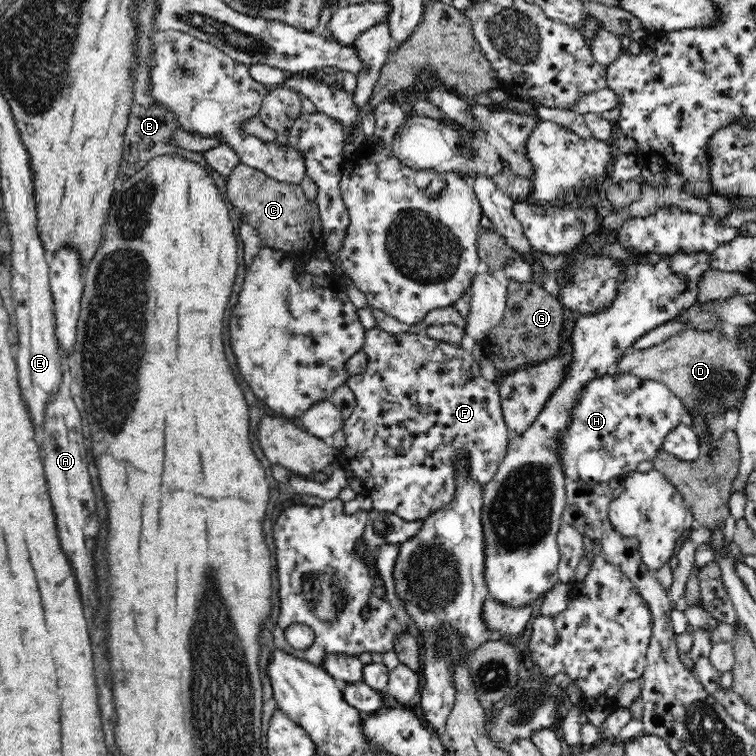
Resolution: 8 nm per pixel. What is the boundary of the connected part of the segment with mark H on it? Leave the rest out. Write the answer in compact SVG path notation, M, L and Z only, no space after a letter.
M615 370L608 375L592 378L586 382L581 398L573 406L573 417L564 432L557 439L557 452L560 453L560 468L564 476L576 482L595 485L601 482L622 478L637 470L640 462L652 461L658 450L663 448L664 436L684 423L691 426L691 414L684 409L682 402L662 382L641 379L630 373L618 373Z

